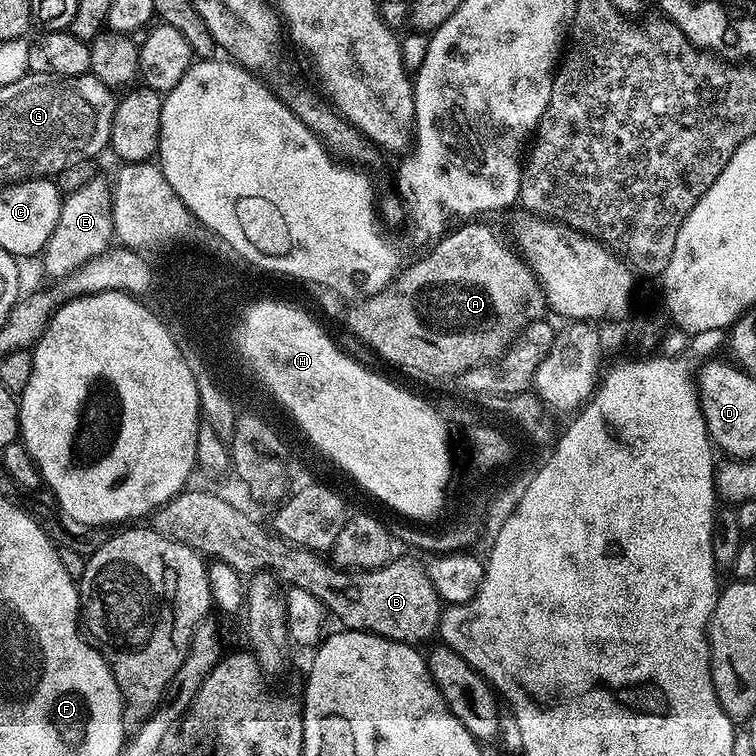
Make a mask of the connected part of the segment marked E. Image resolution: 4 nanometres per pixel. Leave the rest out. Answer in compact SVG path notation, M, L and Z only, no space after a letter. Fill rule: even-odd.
M97 174L86 182L79 190L67 193L60 205L58 226L54 226L54 234L50 234L48 244L44 247L42 259L44 268L52 276L63 278L76 272L90 258L102 254L113 243L112 226L113 185L104 174Z

